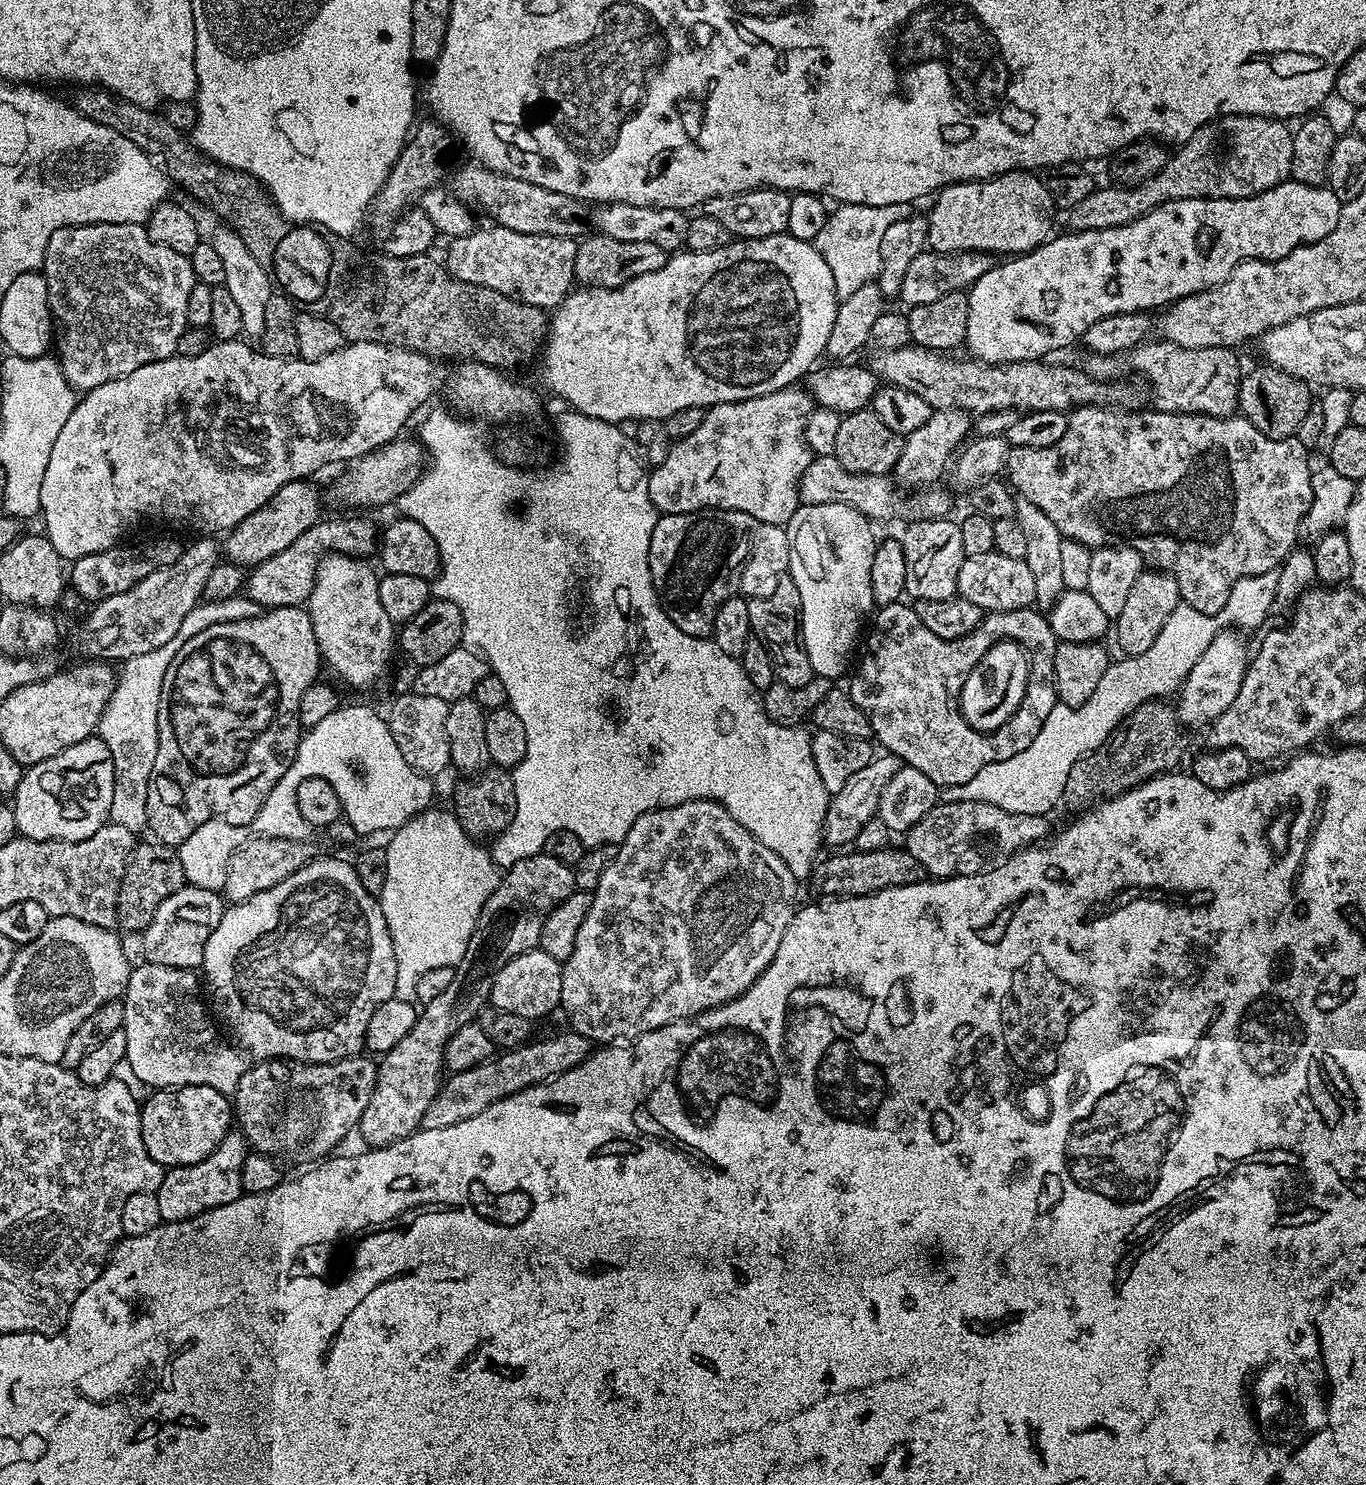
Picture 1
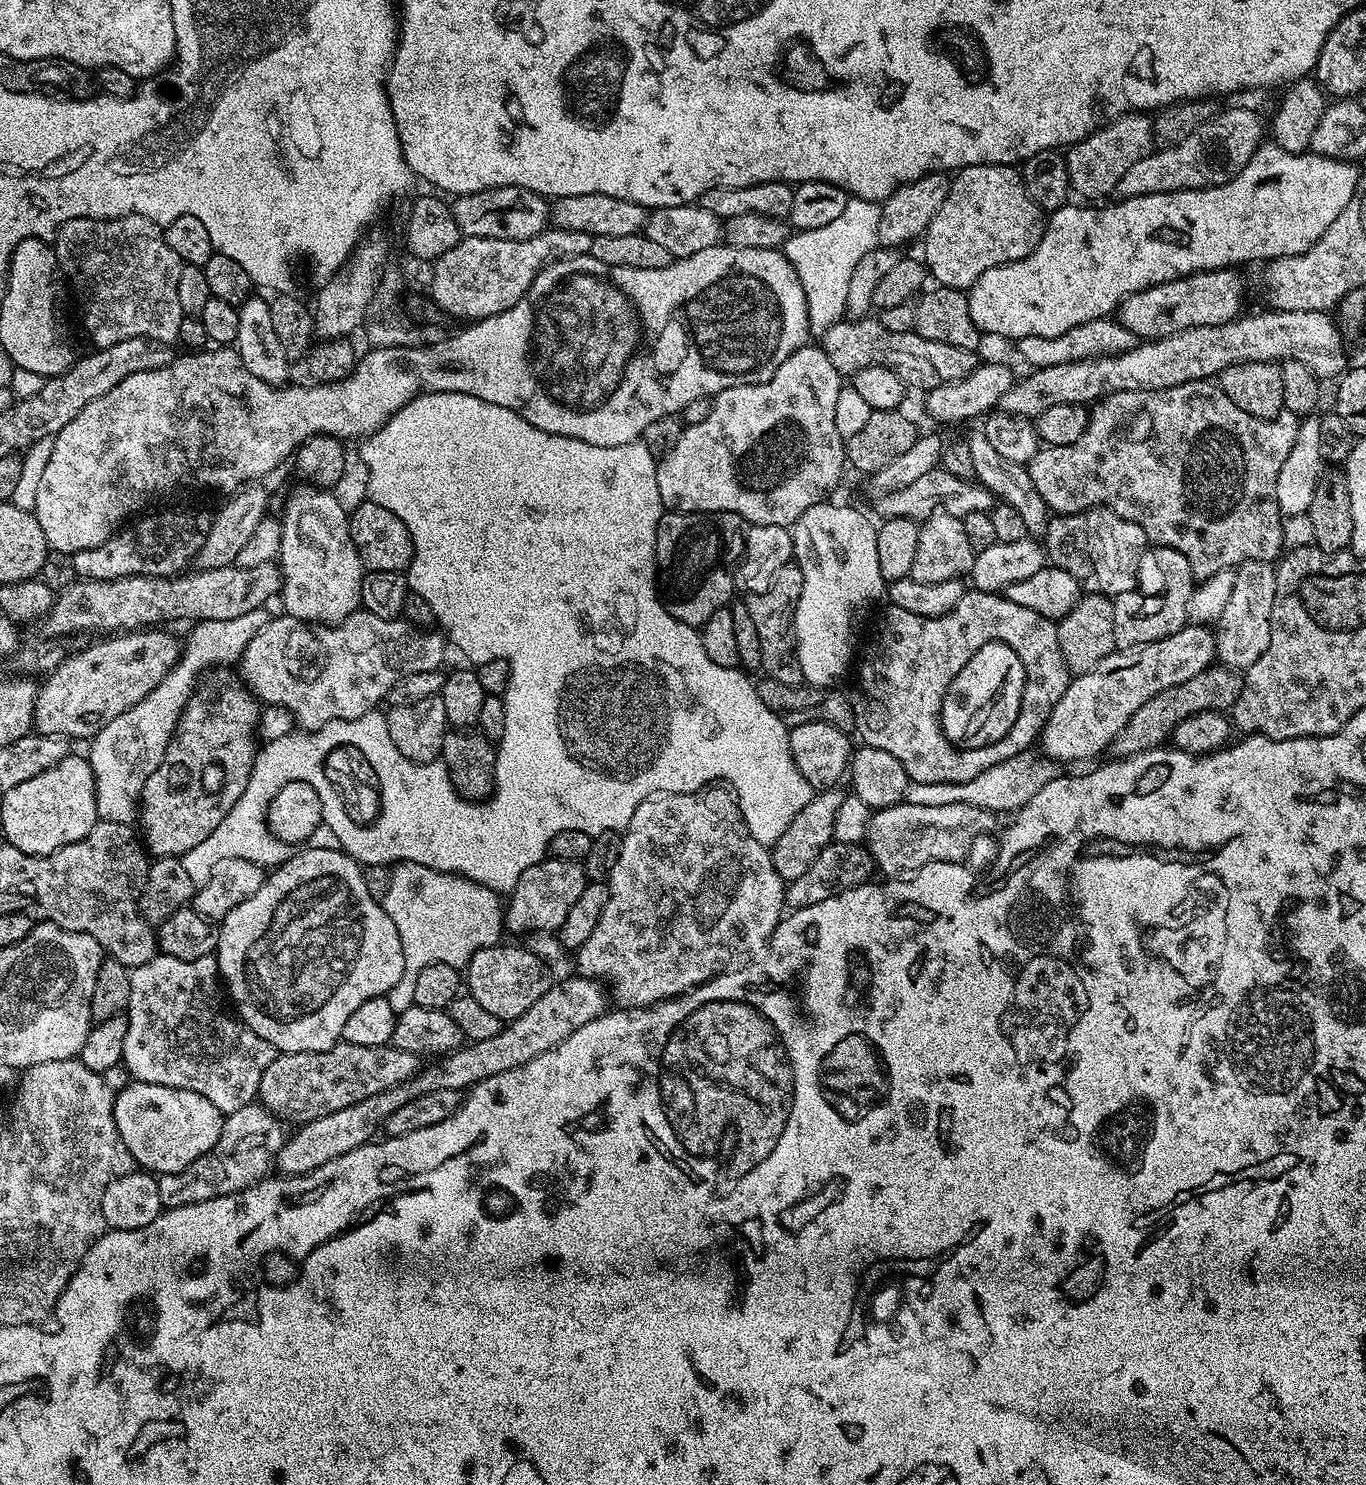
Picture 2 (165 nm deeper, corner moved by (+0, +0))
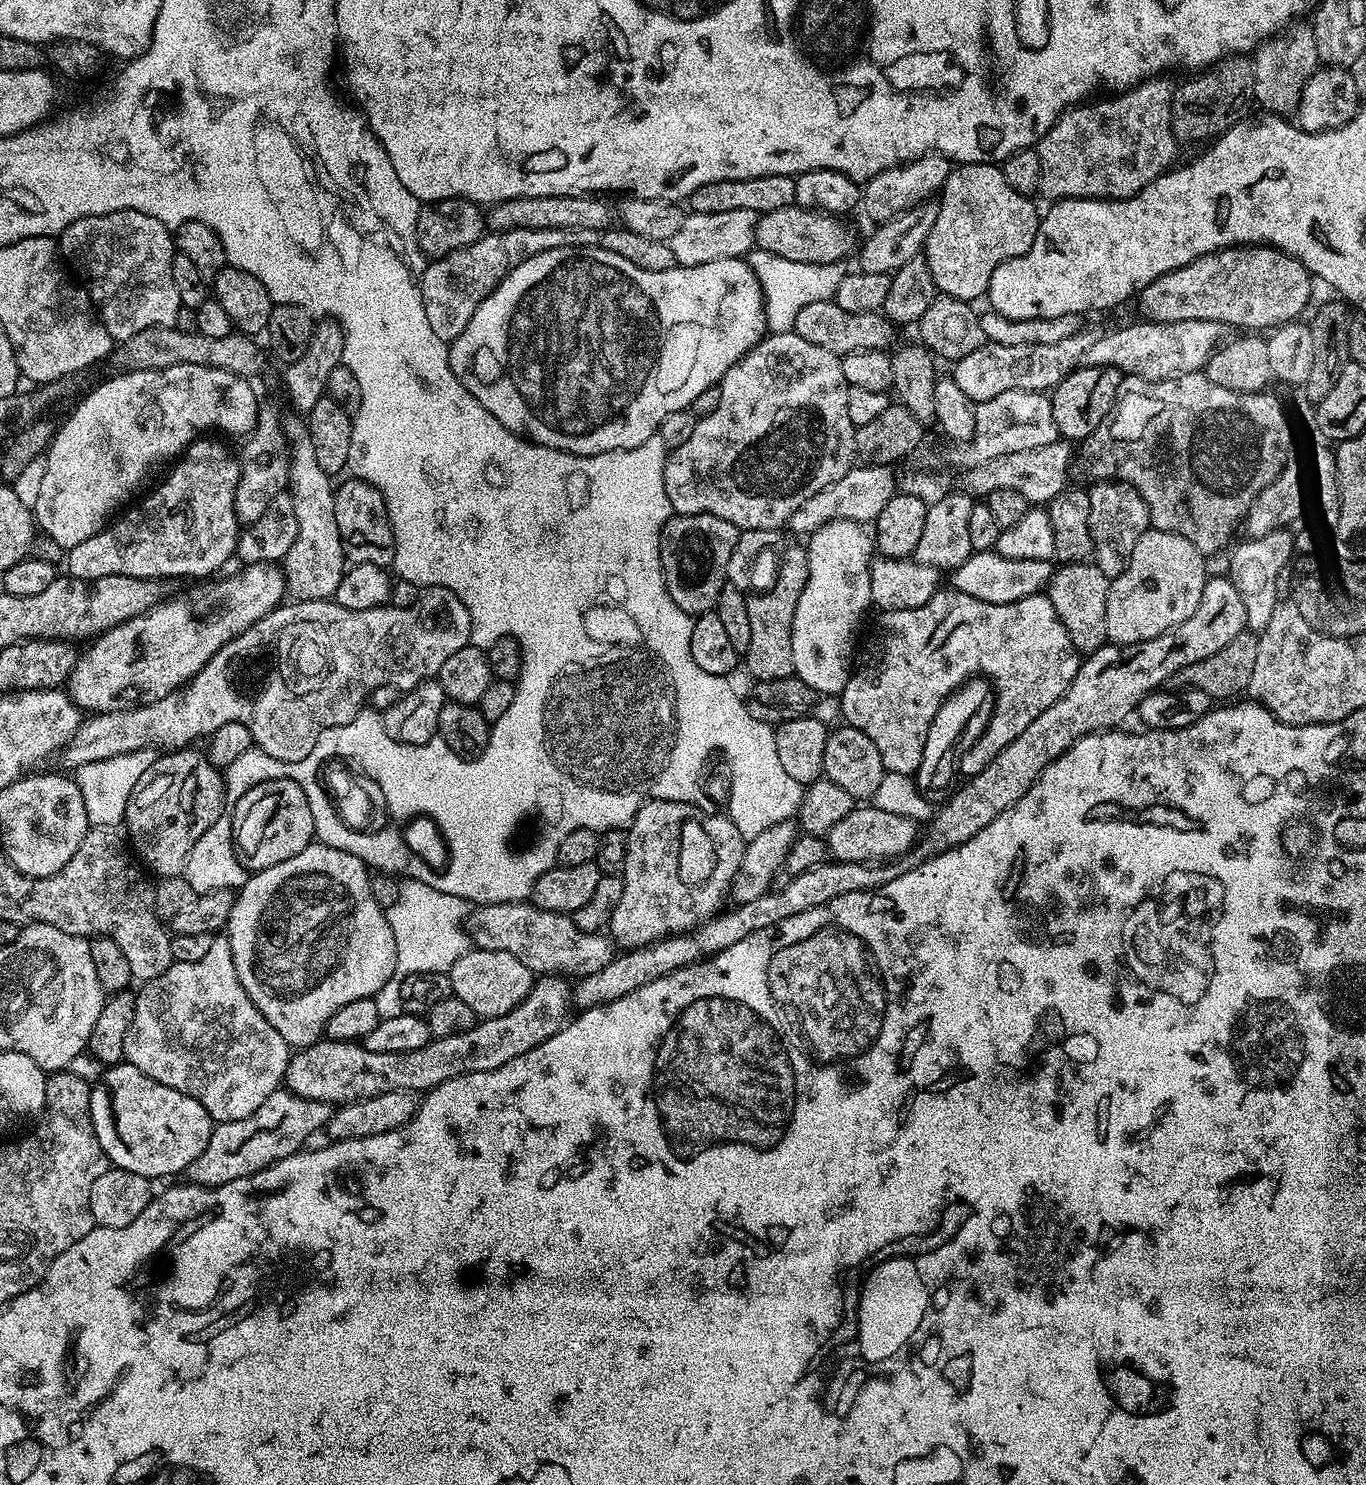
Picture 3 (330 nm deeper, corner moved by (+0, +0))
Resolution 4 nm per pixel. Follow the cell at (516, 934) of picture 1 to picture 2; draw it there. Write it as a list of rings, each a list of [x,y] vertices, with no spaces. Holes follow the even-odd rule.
[[[555,858],[538,861],[526,869],[512,887],[502,912],[503,927],[512,932],[555,933],[562,922],[566,922],[566,914],[570,914],[570,906],[574,906],[578,894],[582,894],[585,883],[583,863]]]

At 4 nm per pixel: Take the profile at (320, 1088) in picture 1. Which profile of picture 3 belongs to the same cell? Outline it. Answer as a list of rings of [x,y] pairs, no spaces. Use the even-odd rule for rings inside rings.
[[[541,975],[533,983],[530,994],[526,994],[524,1001],[514,1006],[514,1010],[481,1019],[462,1034],[435,1037],[422,1046],[422,1050],[374,1054],[374,1050],[366,1050],[360,1042],[321,1038],[309,1048],[299,1049],[289,1059],[284,1084],[295,1096],[333,1106],[390,1094],[394,1090],[427,1094],[447,1080],[498,1070],[506,1066],[506,1062],[534,1050],[558,1034],[569,1019],[568,1008],[573,1007],[572,990],[573,985],[563,975]]]

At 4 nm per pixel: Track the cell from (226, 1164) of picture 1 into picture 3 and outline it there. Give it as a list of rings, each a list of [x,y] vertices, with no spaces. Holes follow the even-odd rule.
[[[281,1090],[270,1094],[250,1118],[238,1118],[238,1122],[226,1122],[216,1124],[210,1134],[210,1142],[206,1142],[206,1150],[194,1158],[194,1162],[188,1168],[186,1176],[193,1184],[201,1184],[204,1188],[217,1188],[226,1182],[234,1182],[238,1178],[246,1178],[282,1158],[290,1158],[295,1152],[301,1151],[304,1144],[316,1131],[323,1129],[330,1122],[334,1108],[333,1105],[323,1104],[310,1098],[295,1096],[292,1092]]]

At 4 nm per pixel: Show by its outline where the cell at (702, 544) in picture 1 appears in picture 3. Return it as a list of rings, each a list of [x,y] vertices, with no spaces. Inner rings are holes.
[[[714,514],[669,516],[660,532],[660,557],[668,593],[678,602],[680,612],[695,618],[715,609],[718,594],[728,583],[730,554],[734,554],[740,534],[741,529]]]

